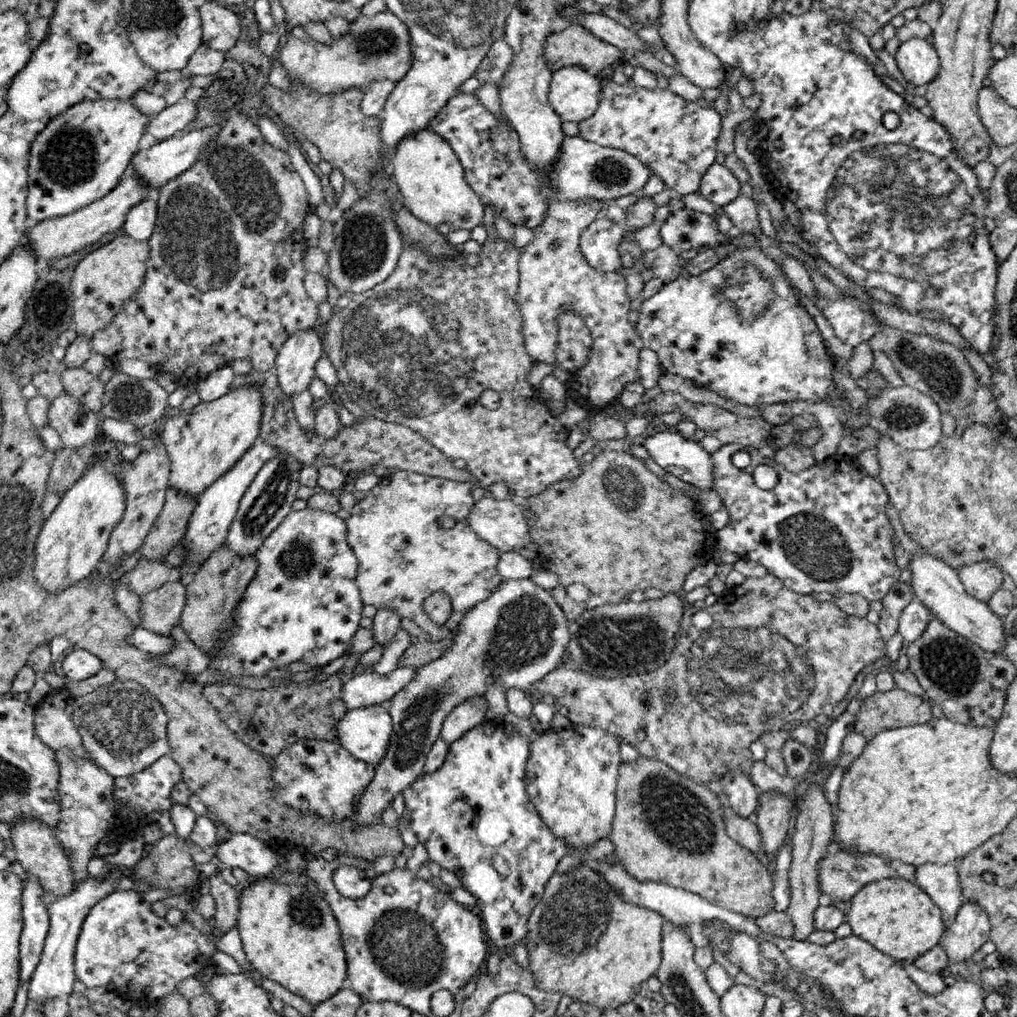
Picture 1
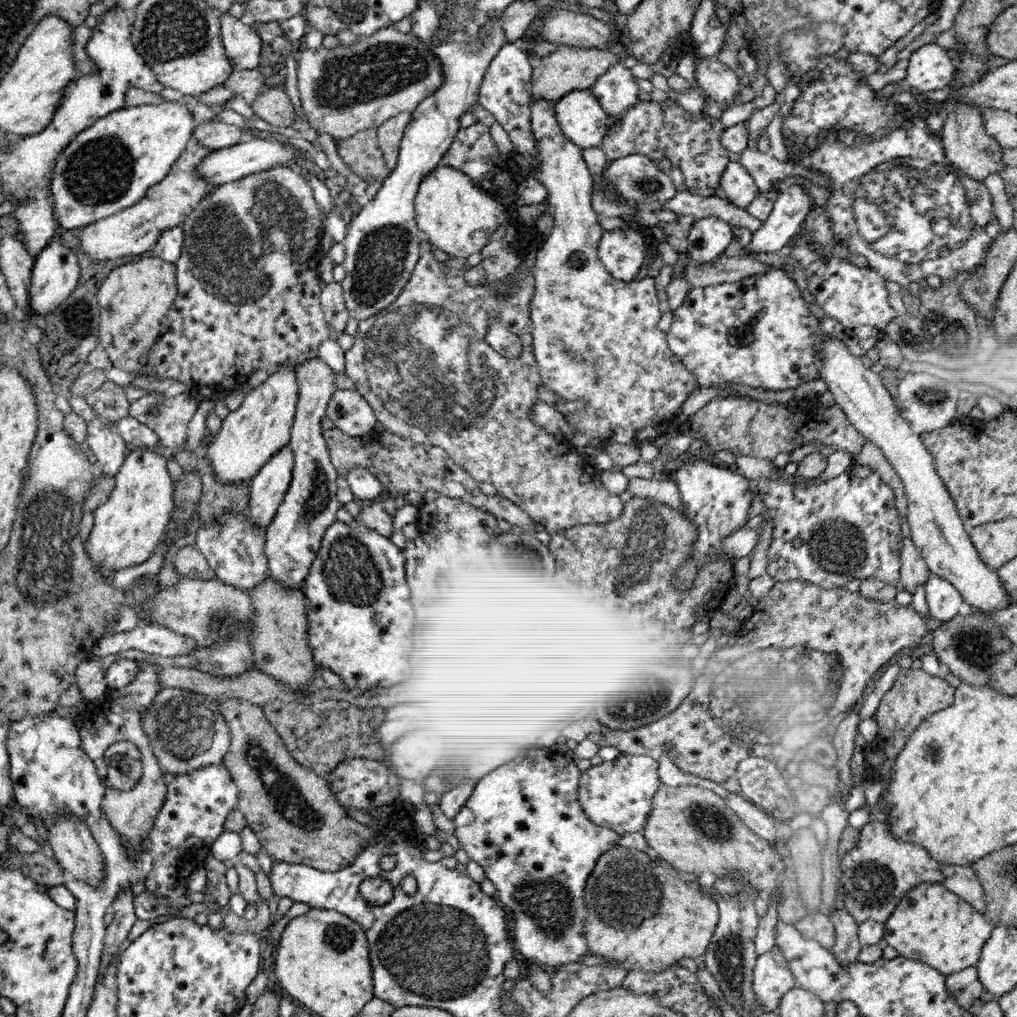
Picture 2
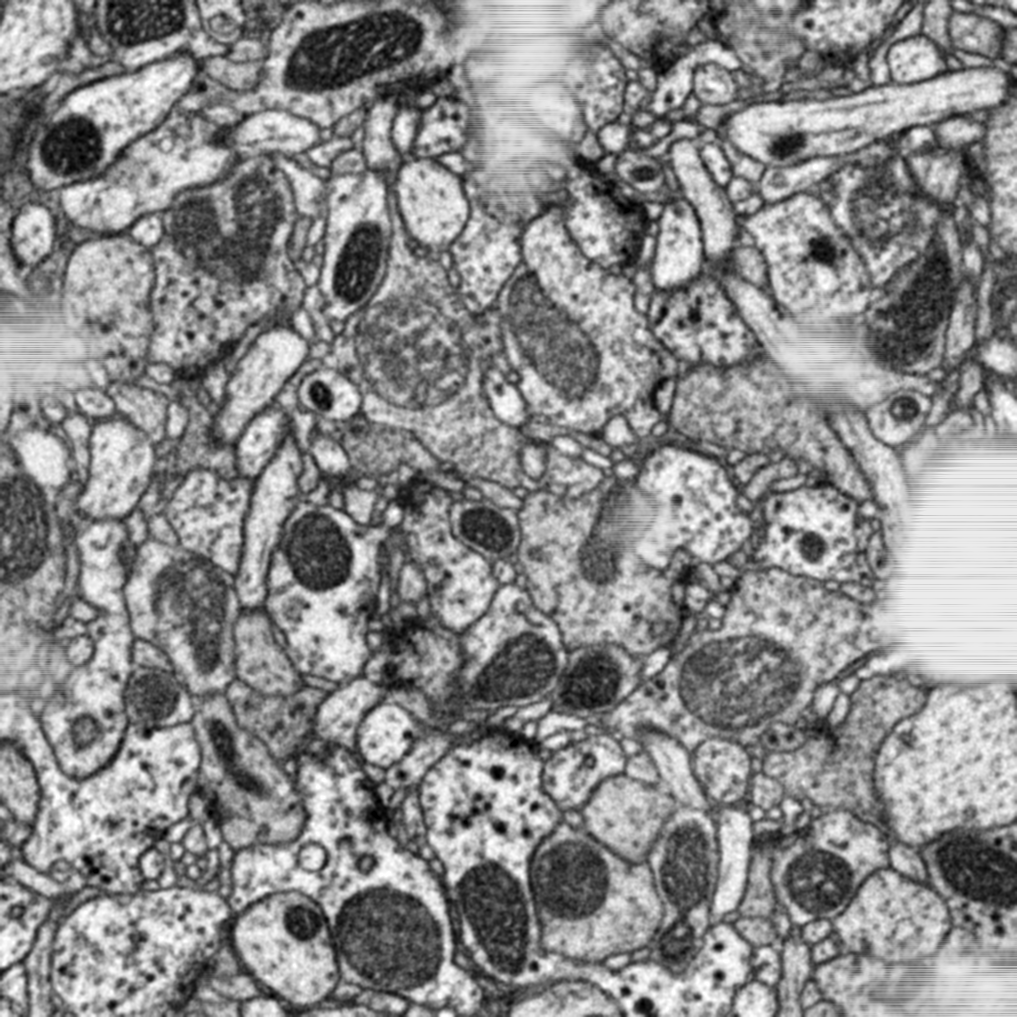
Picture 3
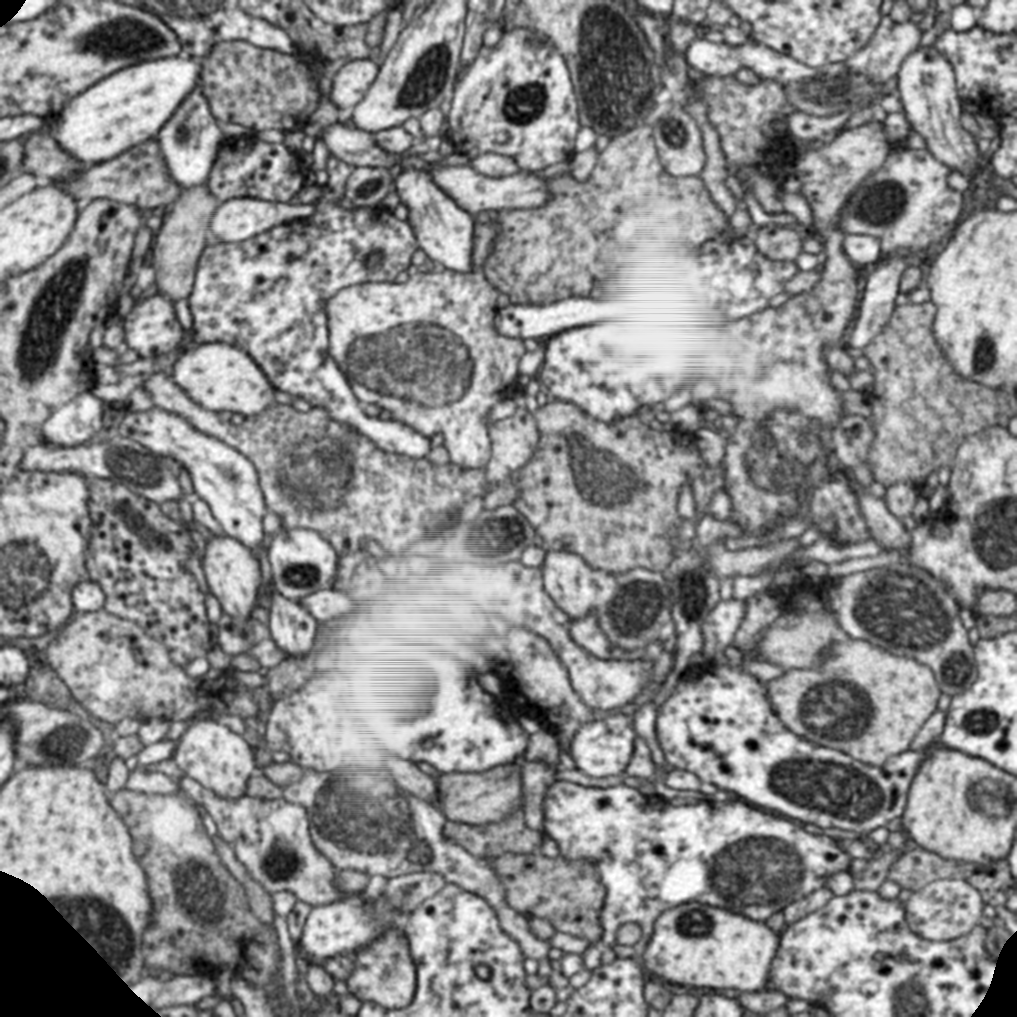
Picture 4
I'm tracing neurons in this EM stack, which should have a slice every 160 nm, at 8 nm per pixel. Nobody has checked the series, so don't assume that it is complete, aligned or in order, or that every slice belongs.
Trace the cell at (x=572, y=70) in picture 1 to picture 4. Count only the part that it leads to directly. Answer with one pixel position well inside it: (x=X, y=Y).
(x=243, y=218)

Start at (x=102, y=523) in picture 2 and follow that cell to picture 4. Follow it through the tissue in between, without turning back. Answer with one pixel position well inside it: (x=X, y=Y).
(x=209, y=751)

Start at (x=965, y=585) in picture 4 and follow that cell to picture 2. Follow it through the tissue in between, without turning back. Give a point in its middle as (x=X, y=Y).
(x=877, y=874)

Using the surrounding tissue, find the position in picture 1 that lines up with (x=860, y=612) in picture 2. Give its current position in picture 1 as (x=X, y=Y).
(x=837, y=619)

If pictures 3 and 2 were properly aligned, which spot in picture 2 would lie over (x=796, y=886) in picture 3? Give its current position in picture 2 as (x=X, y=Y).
(x=841, y=893)

